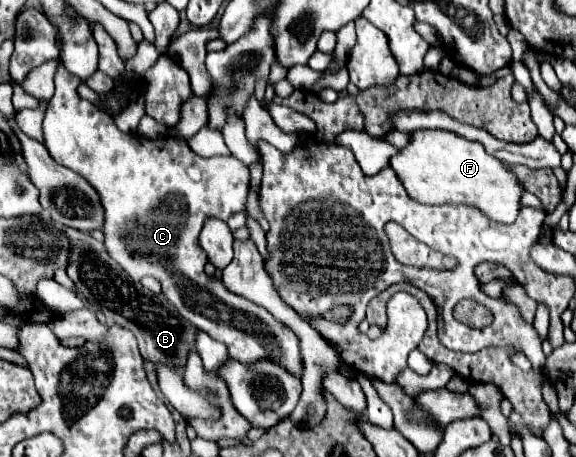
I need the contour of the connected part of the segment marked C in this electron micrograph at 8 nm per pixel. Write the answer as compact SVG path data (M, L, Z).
M59 62L55 72L55 94L47 102L45 118L43 118L43 136L45 148L51 152L53 160L61 166L71 168L79 176L83 176L101 196L101 204L105 208L105 248L109 256L119 262L119 266L133 278L141 280L143 276L153 276L163 286L163 296L177 308L177 312L195 324L199 330L207 332L213 340L223 342L227 346L229 358L239 360L243 364L255 364L263 358L271 358L271 362L279 362L285 366L289 374L301 378L303 374L303 358L299 348L297 334L279 322L273 314L263 310L263 306L231 294L215 276L205 274L207 254L199 246L199 232L203 222L209 216L219 220L227 220L235 212L245 210L245 200L249 192L249 168L233 158L233 156L215 156L203 158L195 154L183 138L163 136L157 140L147 140L141 136L131 136L121 132L109 114L99 112L89 100L77 96L79 78L69 74L65 66Z

